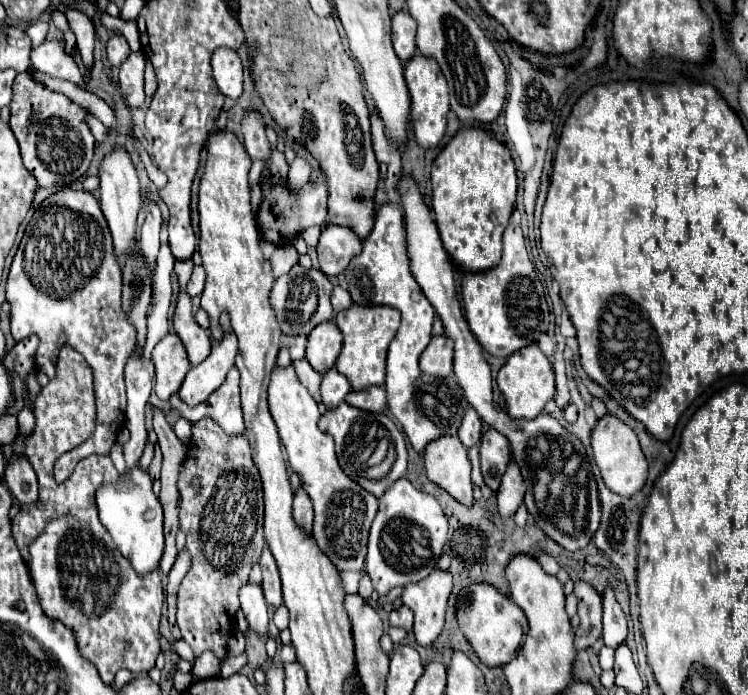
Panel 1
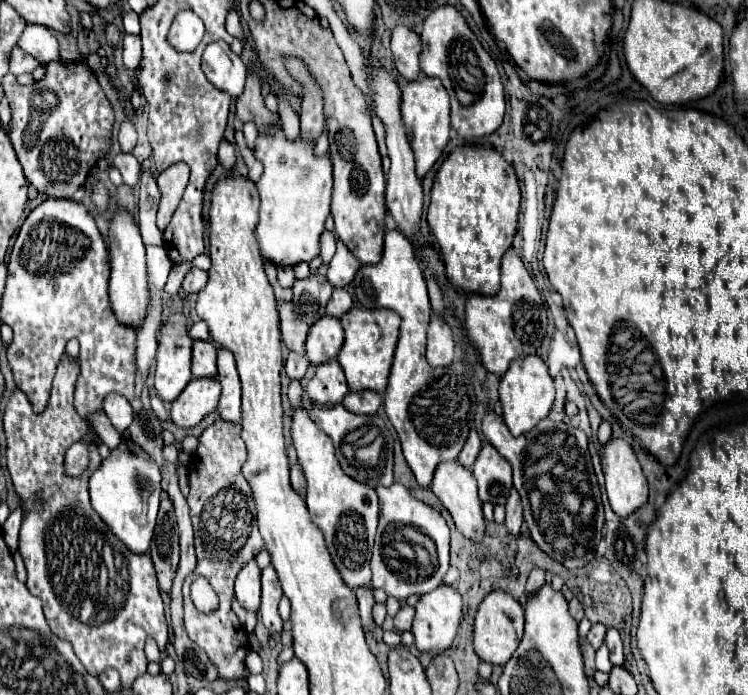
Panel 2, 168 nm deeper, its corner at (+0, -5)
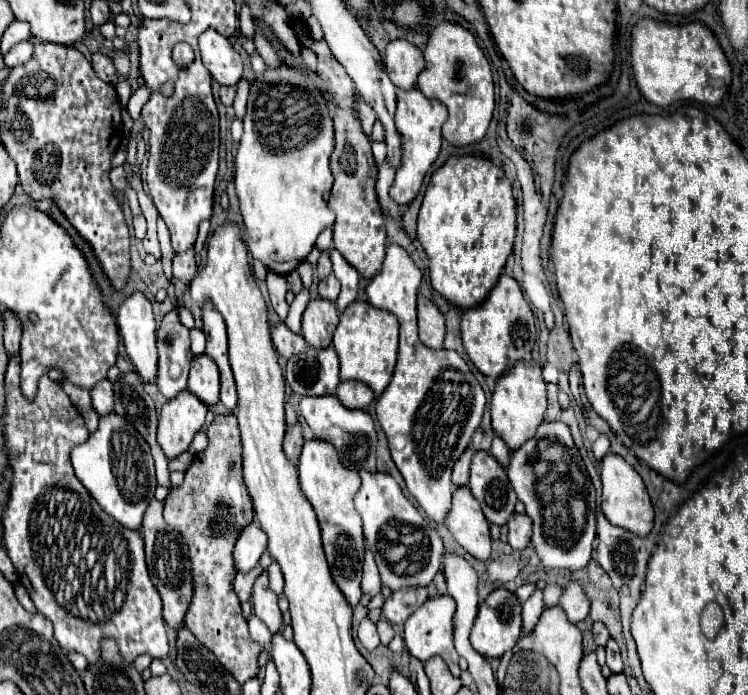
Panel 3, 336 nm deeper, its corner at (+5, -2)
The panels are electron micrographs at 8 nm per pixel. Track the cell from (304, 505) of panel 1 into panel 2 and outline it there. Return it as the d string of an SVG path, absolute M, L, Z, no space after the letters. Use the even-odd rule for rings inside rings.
M299 466L291 468L291 486L299 496L305 498L305 478L303 478L303 472Z

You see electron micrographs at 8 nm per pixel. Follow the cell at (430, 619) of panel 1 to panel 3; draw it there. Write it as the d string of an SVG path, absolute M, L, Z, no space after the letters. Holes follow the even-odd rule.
M440 595L440 597L432 597L430 601L426 601L426 605L420 605L412 617L408 617L406 621L406 631L404 631L404 643L406 649L420 661L428 661L434 655L440 655L454 677L460 677L461 669L458 663L459 655L454 653L454 599L450 595Z

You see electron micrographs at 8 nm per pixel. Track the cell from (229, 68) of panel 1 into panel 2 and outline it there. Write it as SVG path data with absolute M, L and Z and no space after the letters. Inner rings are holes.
M213 42L203 52L203 72L211 84L237 98L243 92L247 68L227 42Z

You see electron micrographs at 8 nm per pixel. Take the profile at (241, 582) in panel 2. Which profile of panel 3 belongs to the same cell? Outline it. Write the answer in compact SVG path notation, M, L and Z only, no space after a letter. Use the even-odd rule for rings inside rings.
M252 521L242 529L234 547L234 561L238 571L250 571L258 563L260 555L266 549L266 541L266 533L258 527L258 523Z

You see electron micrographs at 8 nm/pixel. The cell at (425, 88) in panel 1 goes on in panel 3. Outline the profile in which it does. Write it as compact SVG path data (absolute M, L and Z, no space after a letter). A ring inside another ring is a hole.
M412 89L410 93L398 91L398 107L394 115L394 125L398 133L402 135L402 161L396 167L396 177L390 187L390 197L398 205L410 205L416 199L426 171L432 167L432 163L436 161L440 153L440 145L442 145L440 127L444 121L446 121L446 107L438 105L438 101L430 101L422 97L418 89Z

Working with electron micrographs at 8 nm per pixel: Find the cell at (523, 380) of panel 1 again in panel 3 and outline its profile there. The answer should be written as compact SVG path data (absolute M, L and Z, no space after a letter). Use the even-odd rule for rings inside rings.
M534 359L518 361L514 365L514 371L506 373L496 381L496 389L492 393L490 403L492 429L498 437L504 439L510 451L520 449L528 439L536 435L538 425L544 421L544 411L546 411L546 383L542 379L542 367Z

